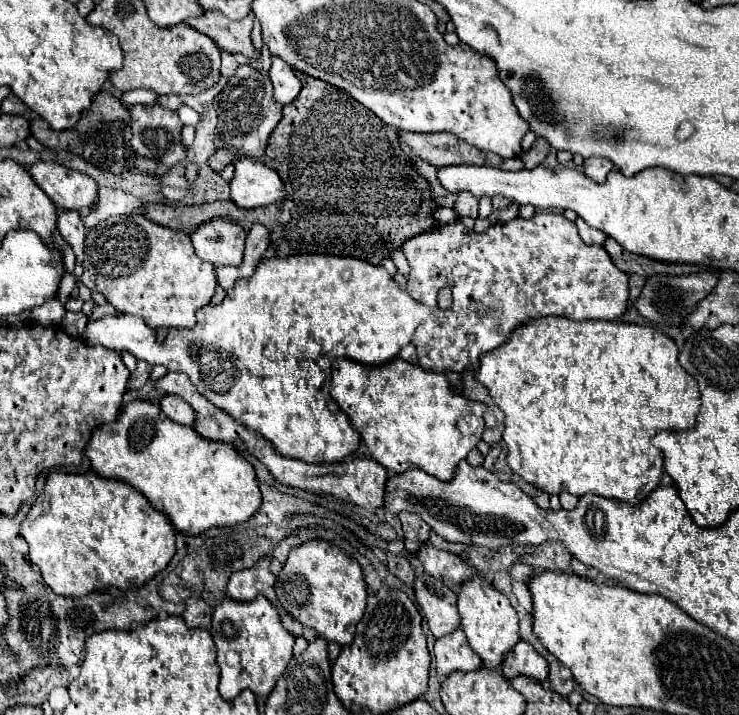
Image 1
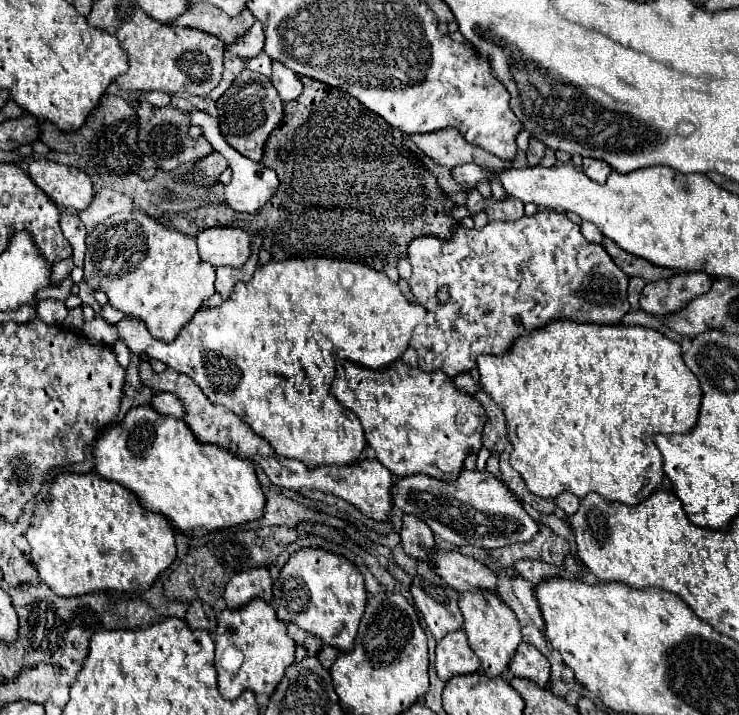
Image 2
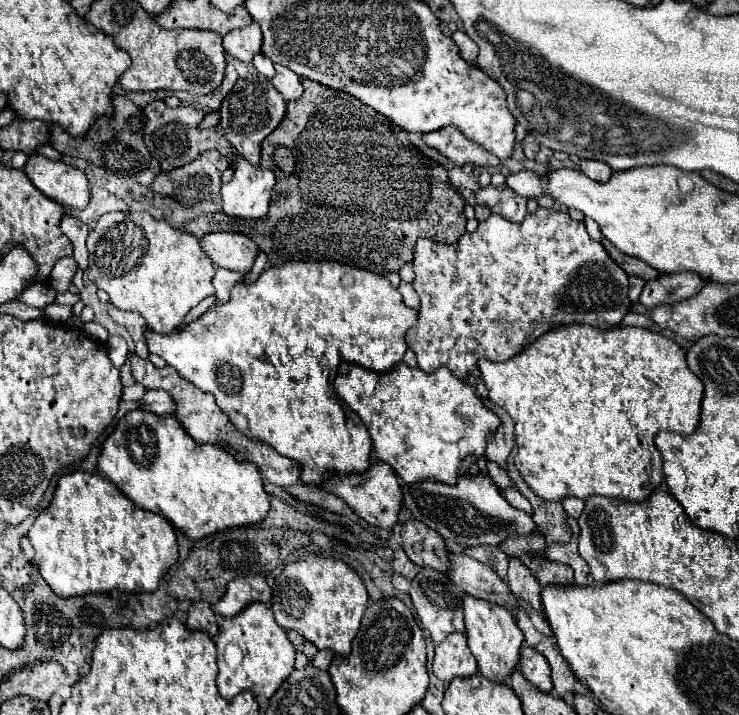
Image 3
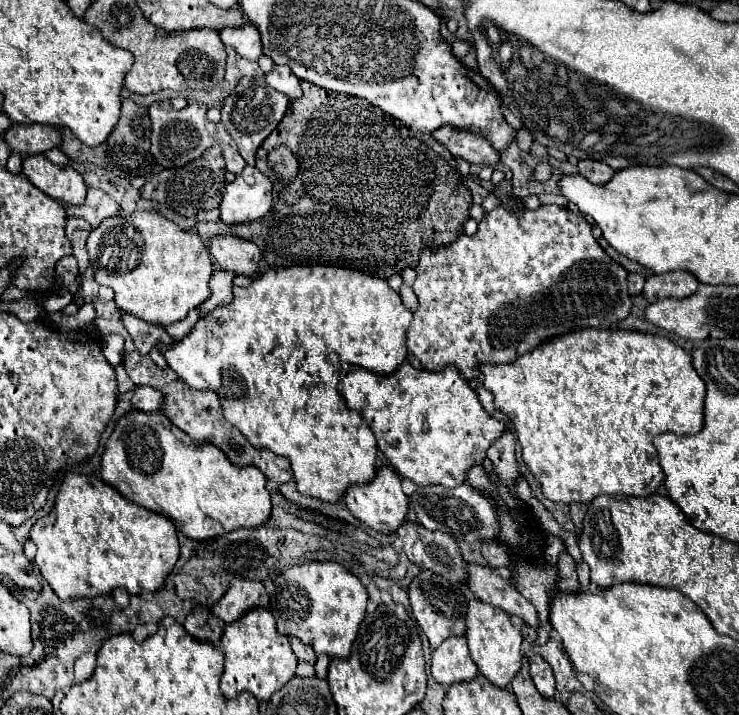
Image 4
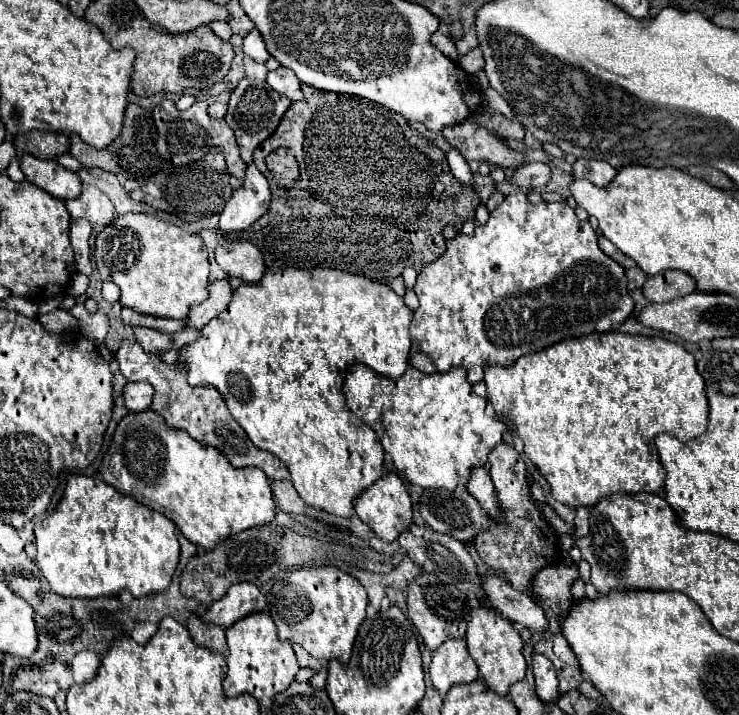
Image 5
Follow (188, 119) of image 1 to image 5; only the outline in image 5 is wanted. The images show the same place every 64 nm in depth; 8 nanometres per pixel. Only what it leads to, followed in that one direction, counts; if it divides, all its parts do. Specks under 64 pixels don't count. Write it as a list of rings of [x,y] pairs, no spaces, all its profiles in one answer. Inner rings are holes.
[[[254,164],[248,166],[242,188],[232,190],[228,206],[224,206],[220,214],[220,228],[226,232],[248,228],[262,214],[266,214],[270,200],[272,194],[266,176]]]

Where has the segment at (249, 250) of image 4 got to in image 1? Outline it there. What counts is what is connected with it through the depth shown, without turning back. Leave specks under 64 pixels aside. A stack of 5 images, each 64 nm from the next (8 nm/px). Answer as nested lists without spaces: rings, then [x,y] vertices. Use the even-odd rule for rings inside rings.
[[[228,218],[202,222],[190,238],[198,258],[210,262],[212,266],[238,266],[242,262],[246,232],[240,224]]]

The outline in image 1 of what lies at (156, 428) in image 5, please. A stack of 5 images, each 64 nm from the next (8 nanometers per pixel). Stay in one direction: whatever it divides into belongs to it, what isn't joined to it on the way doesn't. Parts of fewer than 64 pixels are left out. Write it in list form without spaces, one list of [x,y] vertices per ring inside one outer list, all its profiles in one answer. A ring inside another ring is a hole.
[[[134,400],[114,422],[96,428],[86,456],[96,474],[128,482],[164,512],[176,530],[190,536],[214,526],[240,524],[262,504],[254,468],[232,444],[200,440],[196,430],[166,418],[160,404],[152,400]]]

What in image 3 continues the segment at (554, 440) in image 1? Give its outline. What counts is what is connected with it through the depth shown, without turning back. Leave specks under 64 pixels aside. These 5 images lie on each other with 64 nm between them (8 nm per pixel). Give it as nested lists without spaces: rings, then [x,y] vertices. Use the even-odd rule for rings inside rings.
[[[566,324],[566,326],[554,326],[550,332],[542,334],[536,338],[532,344],[528,344],[516,358],[510,358],[506,362],[492,362],[492,360],[480,360],[478,370],[482,374],[482,380],[488,388],[488,398],[500,406],[502,410],[508,412],[508,416],[514,420],[514,432],[516,432],[516,448],[518,454],[514,458],[514,466],[526,480],[526,484],[544,500],[560,500],[564,496],[576,496],[582,500],[588,500],[592,494],[602,494],[608,498],[618,498],[618,500],[628,500],[628,502],[642,502],[646,500],[658,484],[664,480],[662,474],[662,456],[656,452],[654,446],[654,436],[660,430],[676,432],[676,434],[690,434],[696,430],[698,420],[700,420],[700,402],[702,402],[702,392],[704,386],[696,378],[696,374],[688,368],[686,364],[686,354],[684,350],[672,342],[670,338],[644,330],[644,328],[610,328],[610,330],[600,330],[596,326],[588,324]]]

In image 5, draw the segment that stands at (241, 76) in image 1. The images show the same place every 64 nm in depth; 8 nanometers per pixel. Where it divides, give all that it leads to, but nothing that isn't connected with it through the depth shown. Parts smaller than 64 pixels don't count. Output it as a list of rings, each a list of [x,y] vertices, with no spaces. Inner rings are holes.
[[[244,78],[240,80],[240,84],[236,86],[236,90],[230,96],[228,102],[228,112],[224,116],[224,120],[228,122],[228,126],[234,130],[236,142],[240,146],[240,154],[242,160],[246,164],[252,164],[252,152],[268,138],[272,136],[272,132],[276,130],[276,126],[280,124],[280,118],[284,116],[284,112],[290,106],[290,98],[268,88],[266,82],[258,82],[254,78]]]

